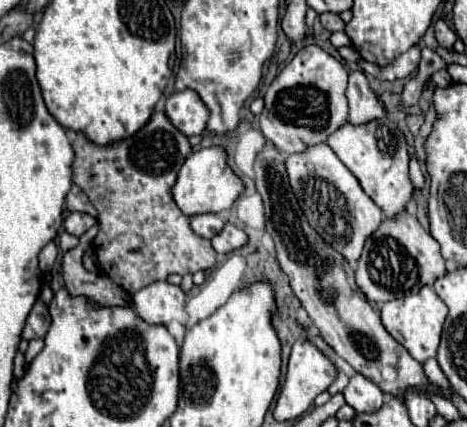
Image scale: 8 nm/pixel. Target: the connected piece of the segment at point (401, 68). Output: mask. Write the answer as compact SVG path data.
M414 45L410 51L406 51L404 55L400 55L392 65L386 65L386 67L378 67L374 63L368 63L364 59L358 61L358 67L368 73L368 75L374 75L376 79L382 79L382 81L394 81L394 79L402 79L402 77L408 77L410 73L414 73L418 69L418 63L420 63L420 47Z

